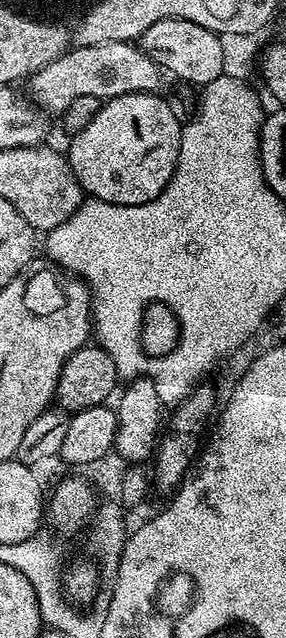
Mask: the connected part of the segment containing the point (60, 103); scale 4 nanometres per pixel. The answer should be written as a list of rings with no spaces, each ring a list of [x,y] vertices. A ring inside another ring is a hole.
[[[132,42],[100,43],[90,47],[74,46],[72,49],[66,50],[64,55],[60,55],[59,58],[46,64],[45,67],[40,67],[30,74],[27,82],[29,82],[29,91],[33,94],[34,100],[32,99],[32,102],[42,112],[57,111],[57,113],[64,113],[68,109],[69,103],[75,101],[75,97],[95,97],[104,101],[136,91],[160,92],[162,90],[160,88],[161,75],[163,76],[162,68],[158,67],[157,62],[151,57],[147,57],[147,53],[143,53],[140,46],[134,45]]]

